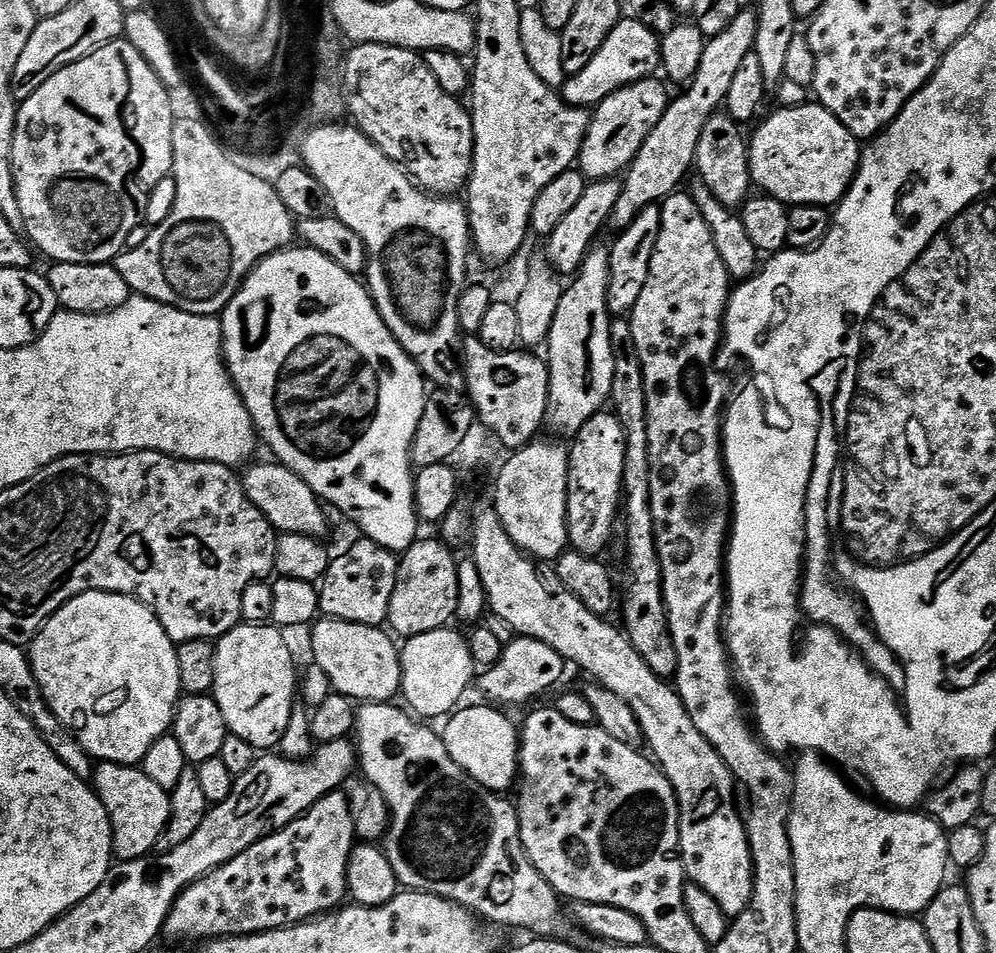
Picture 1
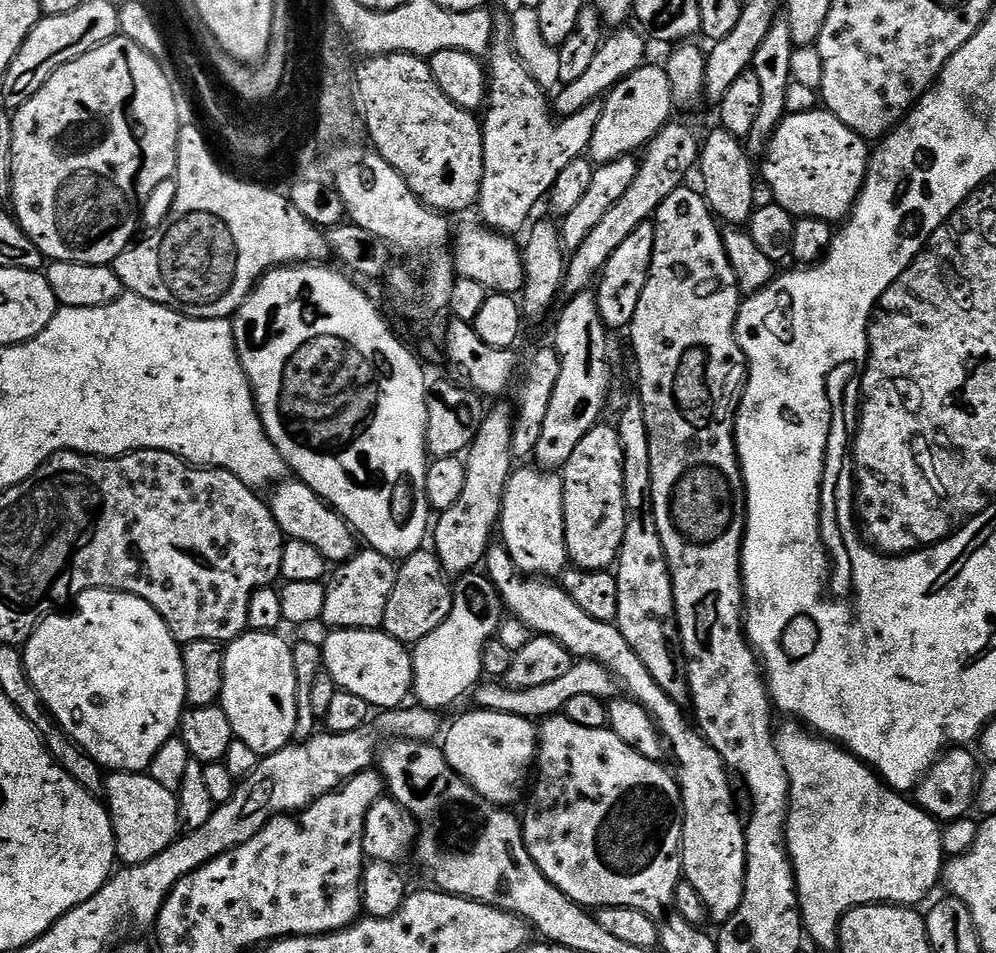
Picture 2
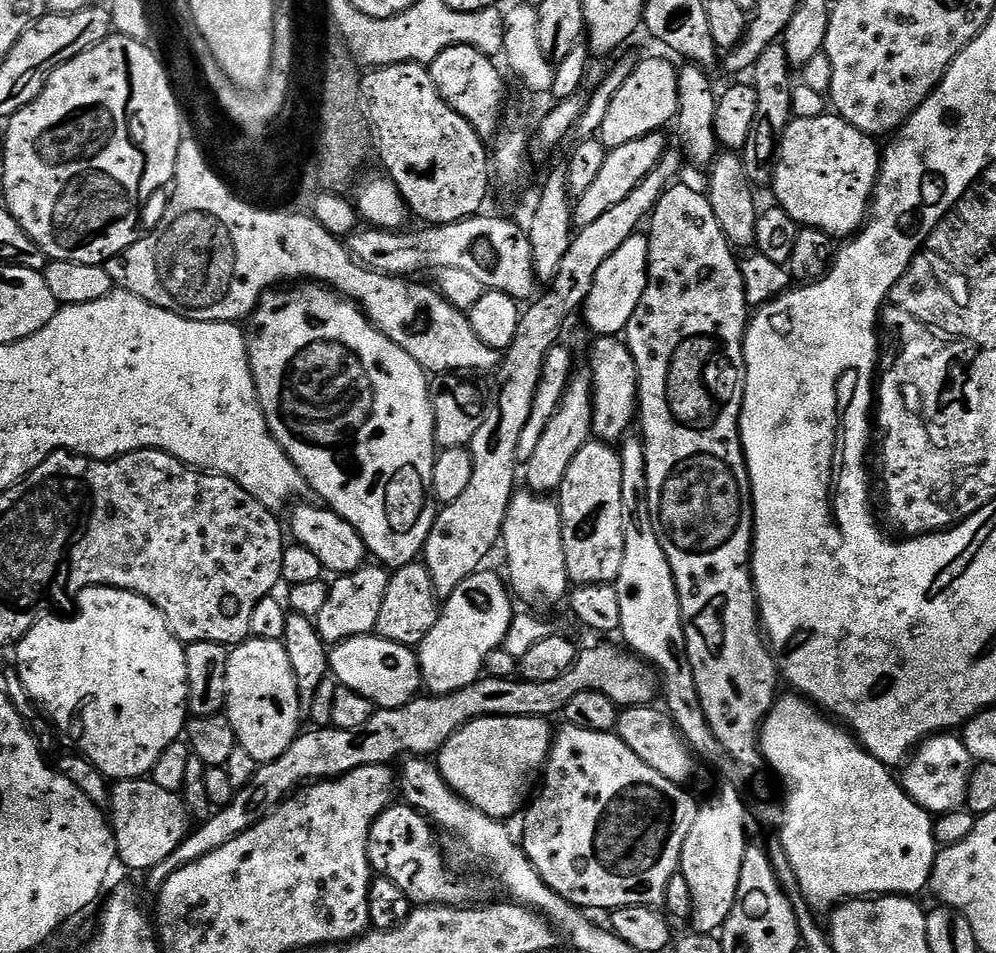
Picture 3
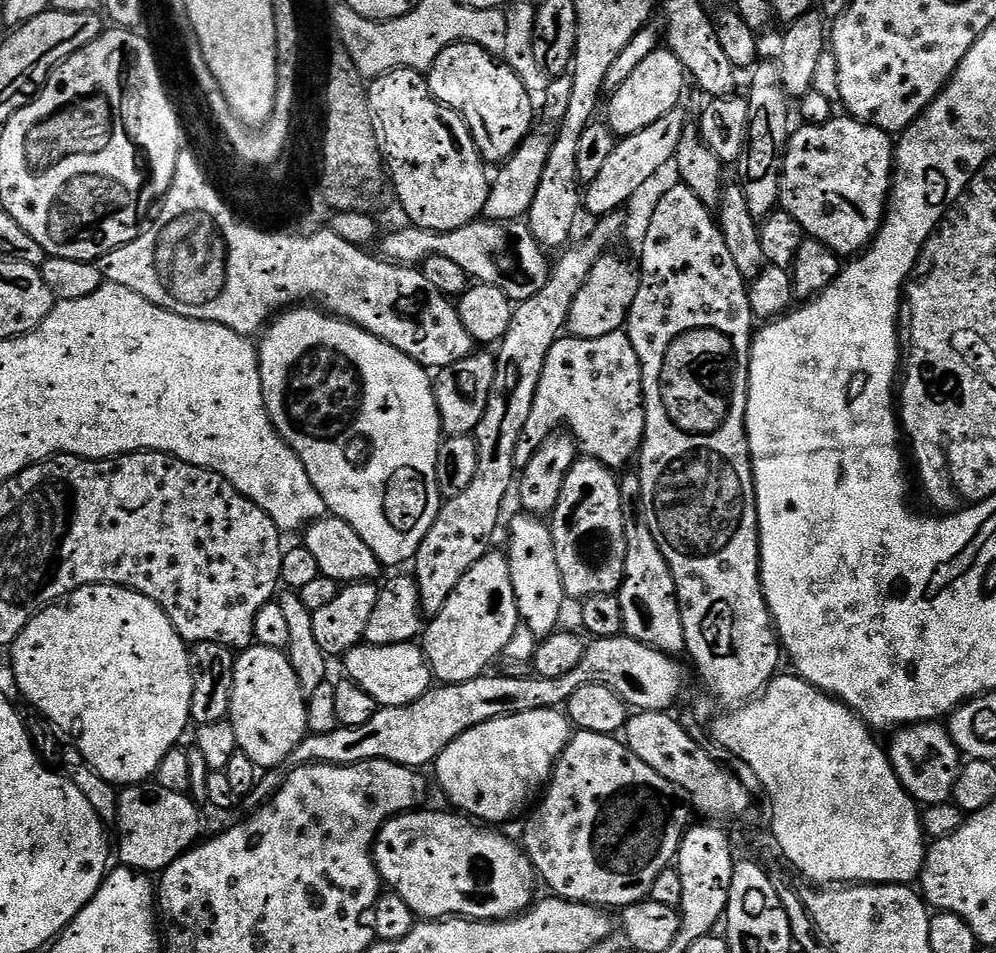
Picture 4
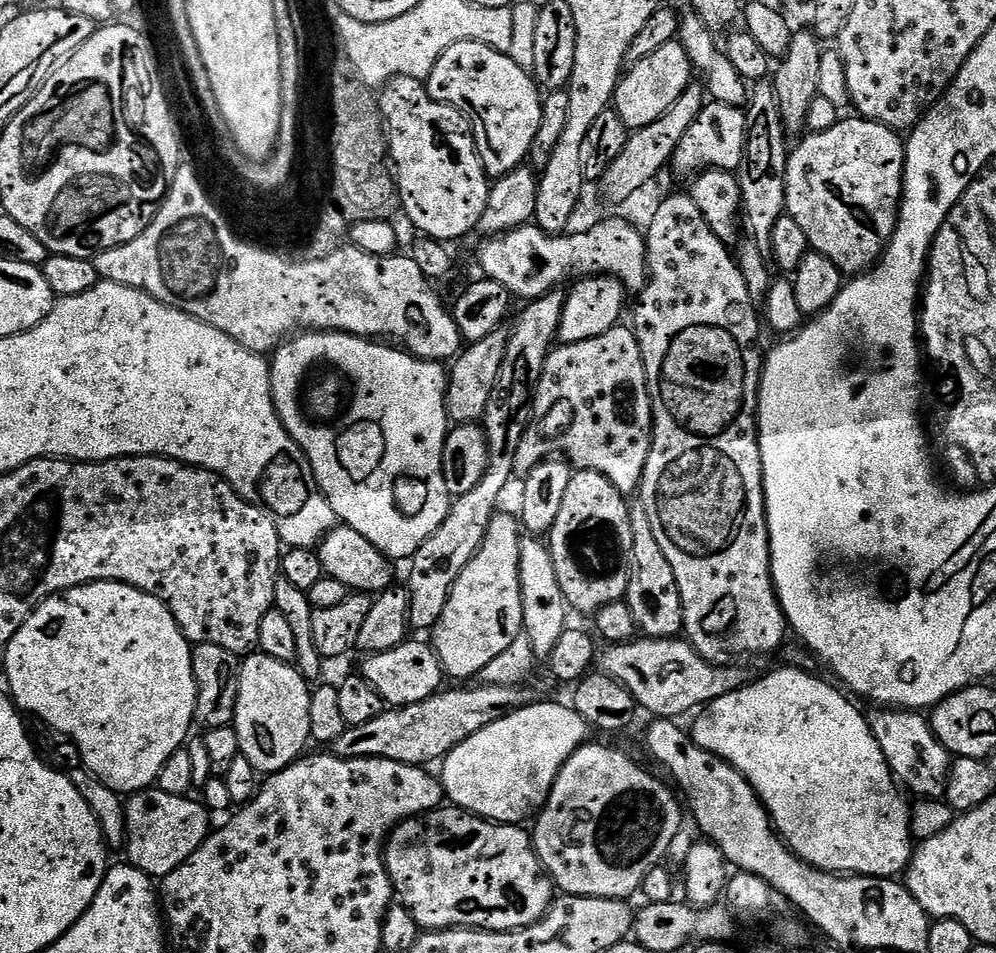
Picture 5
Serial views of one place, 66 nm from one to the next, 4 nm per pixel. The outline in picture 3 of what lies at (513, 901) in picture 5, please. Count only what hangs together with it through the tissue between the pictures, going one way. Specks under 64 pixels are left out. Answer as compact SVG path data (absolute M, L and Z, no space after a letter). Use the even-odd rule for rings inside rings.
M394 802L374 822L368 835L368 862L379 875L384 876L394 886L402 889L402 894L413 905L451 904L464 906L469 903L472 888L464 880L455 880L444 865L444 856L436 845L437 833L428 817L423 816L407 802Z

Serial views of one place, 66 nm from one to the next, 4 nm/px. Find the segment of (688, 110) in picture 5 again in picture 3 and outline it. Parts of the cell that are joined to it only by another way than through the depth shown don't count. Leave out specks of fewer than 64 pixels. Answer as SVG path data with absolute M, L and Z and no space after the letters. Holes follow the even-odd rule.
M663 131L651 132L642 138L634 138L634 142L625 142L624 145L608 151L606 162L602 162L602 170L596 175L592 185L586 189L586 194L575 197L572 223L577 229L590 226L590 222L602 218L602 214L606 214L610 206L618 206L622 198L630 198L630 194L634 194L642 178L658 164L666 150L664 135Z

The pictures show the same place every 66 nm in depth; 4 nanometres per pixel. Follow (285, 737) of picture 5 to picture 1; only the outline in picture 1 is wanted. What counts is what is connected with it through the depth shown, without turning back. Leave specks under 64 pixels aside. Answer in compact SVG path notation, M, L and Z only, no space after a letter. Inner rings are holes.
M241 622L215 645L211 695L222 710L222 718L226 718L229 733L257 750L275 749L286 732L292 705L298 700L298 669L282 642L280 629Z

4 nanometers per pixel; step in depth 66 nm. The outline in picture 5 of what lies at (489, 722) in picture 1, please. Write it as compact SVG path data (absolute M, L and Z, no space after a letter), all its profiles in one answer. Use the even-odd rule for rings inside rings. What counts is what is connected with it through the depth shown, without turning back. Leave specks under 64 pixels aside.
M533 702L524 708L516 708L506 718L490 722L478 734L466 738L448 751L442 761L444 769L438 772L438 779L444 785L444 795L463 812L492 820L496 824L523 825L524 819L535 817L548 801L556 776L566 766L570 754L589 743L590 725L572 707L564 704L539 704Z

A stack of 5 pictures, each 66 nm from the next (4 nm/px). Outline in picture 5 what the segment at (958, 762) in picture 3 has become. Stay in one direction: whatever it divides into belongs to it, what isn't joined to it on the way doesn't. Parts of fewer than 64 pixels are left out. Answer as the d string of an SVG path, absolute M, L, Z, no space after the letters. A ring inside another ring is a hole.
M887 706L872 711L876 712L867 713L868 725L874 738L878 738L878 746L882 746L882 754L886 754L886 762L897 785L905 793L913 792L916 798L943 797L954 757L934 734L929 717L916 710Z

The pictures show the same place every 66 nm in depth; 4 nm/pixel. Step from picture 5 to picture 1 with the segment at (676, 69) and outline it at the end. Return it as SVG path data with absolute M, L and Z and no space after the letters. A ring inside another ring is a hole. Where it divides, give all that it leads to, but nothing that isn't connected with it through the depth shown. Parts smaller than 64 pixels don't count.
M660 78L639 80L596 105L578 161L579 171L589 181L619 177L632 163L638 150L642 150L642 142L646 142L650 130L658 126L658 118L662 118L670 103L670 95L663 83L665 81Z

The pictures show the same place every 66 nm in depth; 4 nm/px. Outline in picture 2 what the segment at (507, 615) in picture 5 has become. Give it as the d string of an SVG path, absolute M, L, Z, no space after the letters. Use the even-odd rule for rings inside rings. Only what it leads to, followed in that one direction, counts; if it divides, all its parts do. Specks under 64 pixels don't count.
M473 570L455 581L452 609L446 622L442 622L434 634L426 634L426 638L419 640L411 649L412 691L423 707L445 710L481 683L483 648L500 630L500 612L500 595L487 575Z

